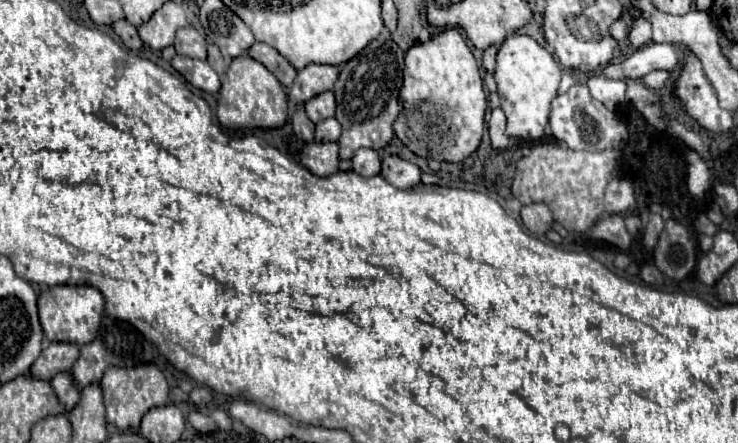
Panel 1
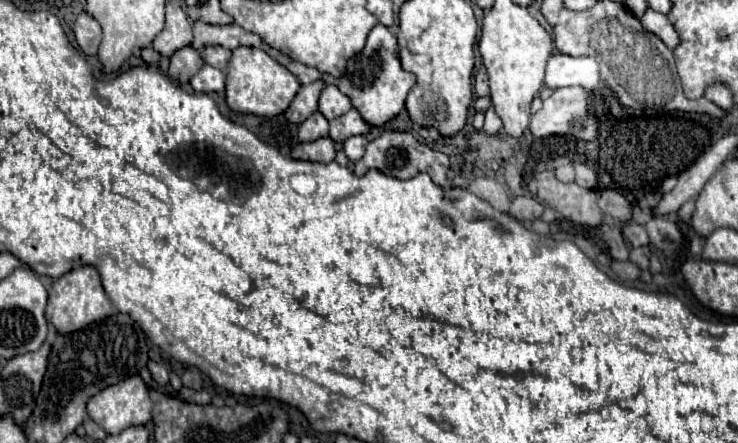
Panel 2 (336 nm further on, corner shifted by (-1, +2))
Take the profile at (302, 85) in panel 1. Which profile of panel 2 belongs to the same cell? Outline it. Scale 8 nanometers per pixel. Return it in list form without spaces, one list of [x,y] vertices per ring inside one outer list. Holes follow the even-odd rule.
[[[316,80],[308,86],[302,86],[298,90],[296,98],[292,100],[290,108],[284,114],[288,118],[288,122],[302,124],[312,112],[316,112],[318,110],[318,96],[320,96],[322,88],[324,88],[324,80]]]

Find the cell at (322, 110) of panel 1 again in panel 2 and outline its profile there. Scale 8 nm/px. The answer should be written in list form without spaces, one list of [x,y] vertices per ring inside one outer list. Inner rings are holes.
[[[326,86],[320,94],[318,100],[318,112],[326,118],[326,120],[334,120],[336,116],[342,116],[344,112],[348,112],[352,108],[348,96],[344,96],[336,86]]]

